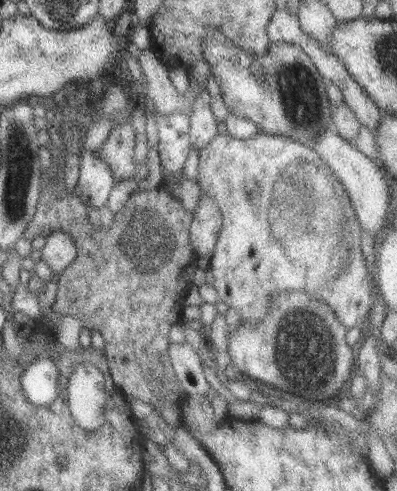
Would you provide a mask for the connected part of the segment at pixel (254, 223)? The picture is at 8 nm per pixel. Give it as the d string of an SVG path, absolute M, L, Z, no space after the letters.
M259 132L248 139L235 140L227 133L224 135L217 134L210 142L208 142L199 152L197 157L197 176L194 179L201 193L207 195L220 212L220 230L215 240L215 247L211 254L208 268L212 274L212 286L218 295L218 300L226 304L228 308L234 309L238 313L240 322L246 324L254 324L260 322L266 312L268 312L268 300L276 293L284 295L285 291L303 291L306 296L311 296L314 300L322 301L327 304L332 313L336 315L336 319L344 325L344 328L353 328L360 325L368 317L368 311L373 304L373 294L371 289L372 283L366 275L366 262L360 251L360 229L356 225L355 215L352 215L352 208L341 188L341 185L335 180L328 166L318 158L316 153L311 150L310 145L304 145L302 142L297 142L294 138L286 136L270 135Z

